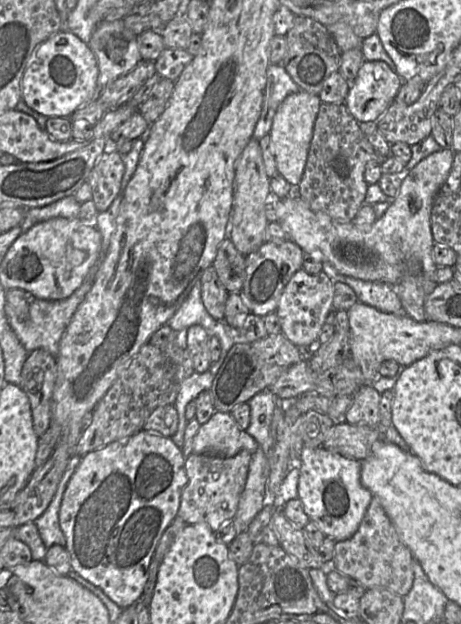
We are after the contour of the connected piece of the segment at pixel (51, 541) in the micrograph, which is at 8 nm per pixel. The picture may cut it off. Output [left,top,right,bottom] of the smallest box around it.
[34,454,81,549]

